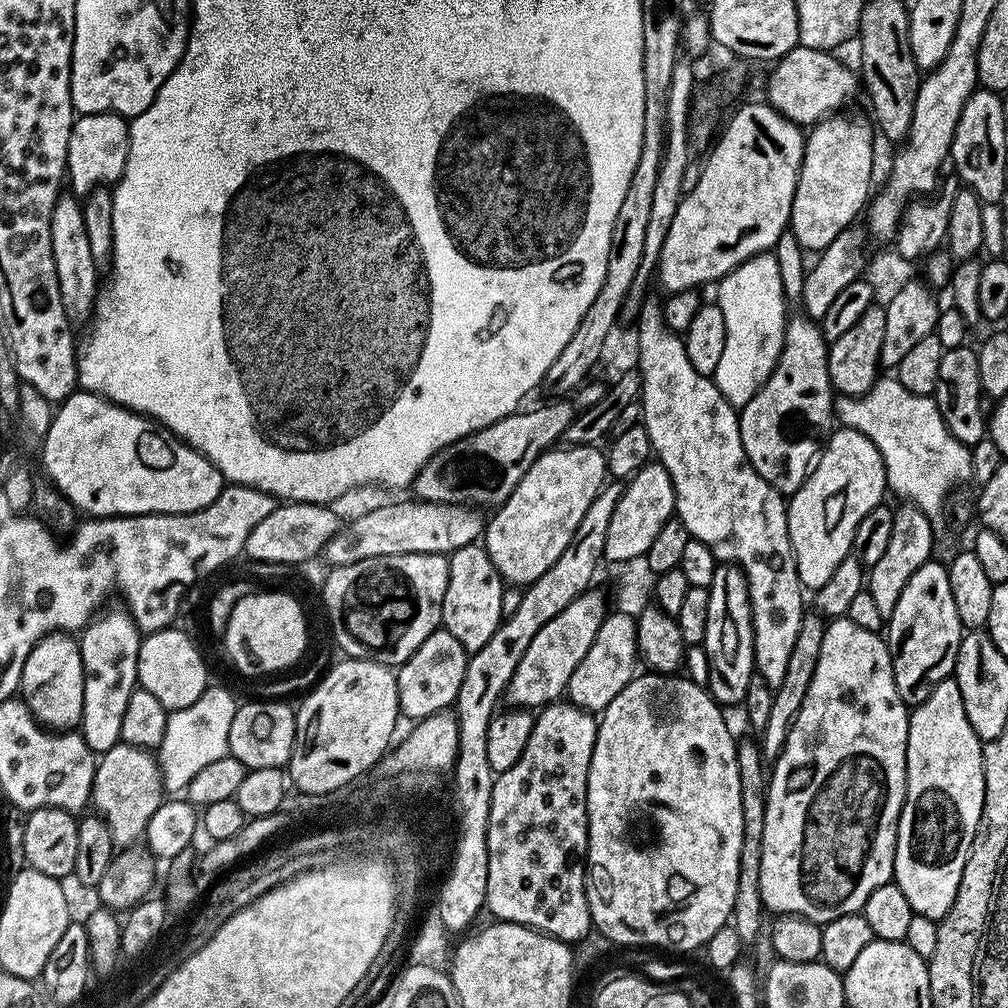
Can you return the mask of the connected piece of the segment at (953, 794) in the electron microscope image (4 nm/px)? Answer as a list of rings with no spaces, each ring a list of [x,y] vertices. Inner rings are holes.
[[[949,678],[938,682],[930,698],[915,705],[908,717],[906,794],[896,831],[892,874],[895,884],[900,887],[902,894],[906,894],[906,902],[910,902],[915,915],[939,922],[951,910],[962,882],[962,870],[976,837],[983,805],[984,744],[974,734],[970,718],[966,718],[966,706],[962,706],[962,690],[958,690],[958,682]]]

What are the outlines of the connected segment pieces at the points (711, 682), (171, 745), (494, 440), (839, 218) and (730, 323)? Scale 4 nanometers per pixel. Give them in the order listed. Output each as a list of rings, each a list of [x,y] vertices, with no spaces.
[[[717,563],[714,582],[708,587],[710,610],[706,610],[706,634],[703,648],[709,664],[706,685],[709,696],[721,706],[743,705],[750,678],[756,671],[754,654],[754,626],[750,590],[743,572],[734,564]]]
[[[210,686],[200,695],[198,702],[190,702],[190,706],[182,710],[169,712],[166,734],[158,749],[160,776],[165,793],[183,793],[190,786],[191,779],[210,762],[229,755],[230,722],[234,722],[237,707],[238,700],[232,697],[230,689]]]
[[[556,398],[553,404],[544,404],[541,408],[532,408],[529,412],[517,410],[512,415],[472,432],[450,446],[438,450],[422,466],[414,481],[415,499],[429,500],[435,504],[462,504],[477,510],[492,510],[504,504],[510,498],[514,486],[530,470],[533,462],[544,452],[549,451],[561,439],[563,432],[570,426],[574,417],[573,401],[568,398]]]
[[[844,115],[826,116],[811,125],[804,142],[790,231],[808,254],[824,252],[842,230],[853,227],[857,223],[856,215],[865,211],[874,188],[873,125],[860,116]]]
[[[771,251],[762,252],[742,262],[719,280],[716,290],[715,303],[722,310],[722,318],[726,318],[726,346],[722,346],[722,359],[714,379],[726,402],[739,410],[754,398],[766,378],[770,378],[784,349],[786,297],[775,255]]]

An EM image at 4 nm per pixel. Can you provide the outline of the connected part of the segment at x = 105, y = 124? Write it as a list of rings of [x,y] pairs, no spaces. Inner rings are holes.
[[[86,112],[72,121],[68,143],[66,180],[77,197],[84,198],[97,185],[115,185],[128,157],[129,121],[116,112]]]

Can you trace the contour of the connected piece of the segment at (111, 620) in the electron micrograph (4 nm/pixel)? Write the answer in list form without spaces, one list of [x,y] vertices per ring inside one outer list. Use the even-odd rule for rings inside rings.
[[[123,607],[109,612],[101,611],[87,628],[79,633],[78,643],[84,663],[84,693],[82,694],[82,718],[78,731],[86,746],[97,754],[108,752],[120,743],[122,714],[126,714],[126,702],[138,686],[138,650],[142,633]]]

